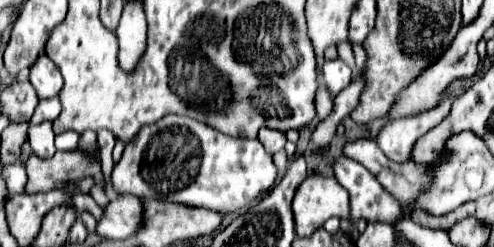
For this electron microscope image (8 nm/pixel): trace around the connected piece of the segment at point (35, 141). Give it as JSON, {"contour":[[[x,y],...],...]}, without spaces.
{"contour":[[[42,122],[38,126],[30,126],[28,142],[38,158],[52,158],[56,152],[52,122]]]}

